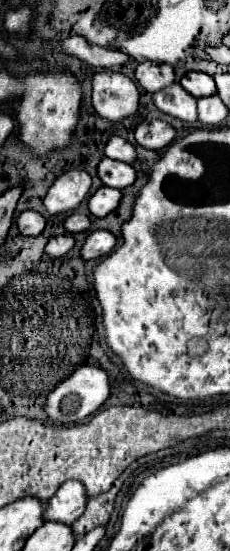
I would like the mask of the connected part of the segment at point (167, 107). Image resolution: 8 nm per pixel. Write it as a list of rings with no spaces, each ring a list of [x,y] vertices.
[[[175,83],[175,87],[165,87],[153,93],[153,101],[167,115],[173,115],[187,123],[197,121],[197,99],[189,95],[179,83]]]

